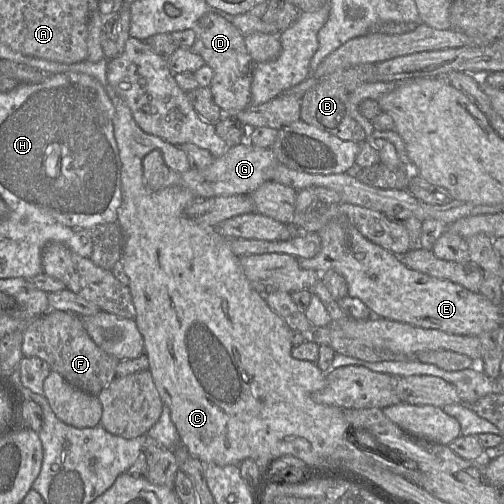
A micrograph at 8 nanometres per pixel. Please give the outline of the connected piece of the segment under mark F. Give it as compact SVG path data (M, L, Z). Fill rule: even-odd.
M49 312L23 331L22 353L24 358L45 361L52 372L60 374L71 386L94 397L110 387L119 362L95 347L80 319L62 312Z

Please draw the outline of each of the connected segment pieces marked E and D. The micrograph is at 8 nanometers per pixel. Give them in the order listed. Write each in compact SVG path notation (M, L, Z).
M344 218L330 221L318 231L318 235L321 241L319 253L313 258L298 259L300 267L320 274L328 270L337 272L347 283L348 296L360 299L376 317L465 336L479 336L503 325L501 307L494 305L480 292L471 292L452 281L410 269L400 257L367 240Z
M215 13L203 15L193 29L196 39L192 49L199 54L213 72L210 90L215 104L223 117L233 117L251 103L251 83L255 67L244 41L243 35L232 23Z

